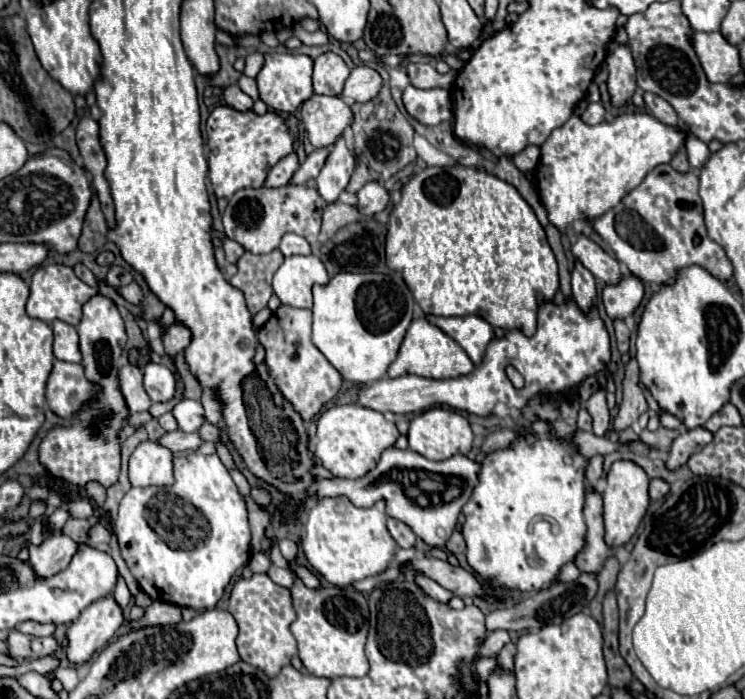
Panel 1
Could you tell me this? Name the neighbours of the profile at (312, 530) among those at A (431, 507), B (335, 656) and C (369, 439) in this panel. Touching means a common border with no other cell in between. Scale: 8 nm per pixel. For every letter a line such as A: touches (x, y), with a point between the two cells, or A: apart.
A: touches (354, 504)
B: touches (342, 586)
C: apart

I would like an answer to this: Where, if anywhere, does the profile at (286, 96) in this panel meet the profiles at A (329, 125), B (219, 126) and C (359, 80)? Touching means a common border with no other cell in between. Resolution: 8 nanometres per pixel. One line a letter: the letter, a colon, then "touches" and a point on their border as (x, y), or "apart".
A: touches (306, 99)
B: touches (276, 112)
C: apart

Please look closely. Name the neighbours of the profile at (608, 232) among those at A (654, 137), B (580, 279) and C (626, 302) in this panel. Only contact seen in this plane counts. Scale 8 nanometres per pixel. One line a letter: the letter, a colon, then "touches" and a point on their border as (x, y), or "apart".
A: touches (628, 192)
B: apart
C: touches (634, 275)

